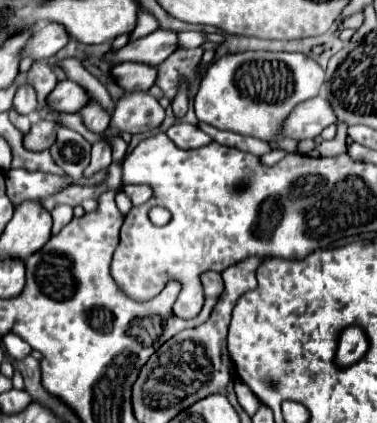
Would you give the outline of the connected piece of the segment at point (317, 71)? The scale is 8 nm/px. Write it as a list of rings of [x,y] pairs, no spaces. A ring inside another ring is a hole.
[[[243,51],[227,53],[213,61],[195,95],[193,107],[199,121],[221,131],[231,131],[273,143],[293,107],[319,95],[325,83],[321,65],[303,53]]]

